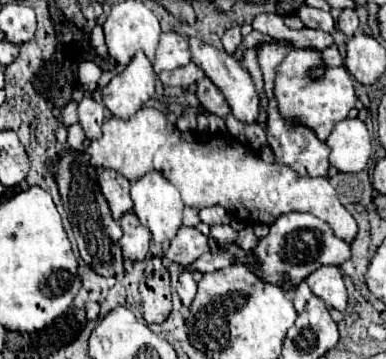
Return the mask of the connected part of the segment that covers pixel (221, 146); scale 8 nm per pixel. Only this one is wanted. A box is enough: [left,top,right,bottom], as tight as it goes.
[85,107,357,243]

